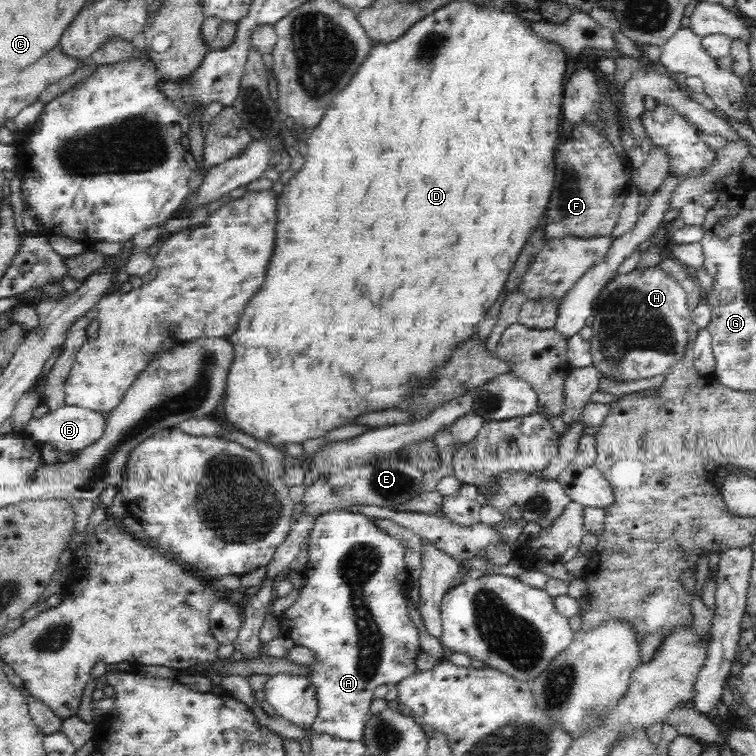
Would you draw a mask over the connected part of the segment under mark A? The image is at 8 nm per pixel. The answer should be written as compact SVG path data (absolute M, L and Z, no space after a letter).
M342 508L335 509L326 514L320 514L313 522L313 528L310 530L309 537L309 560L303 571L304 576L306 576L306 584L304 584L304 588L300 589L300 596L296 598L296 602L279 617L280 628L282 635L288 636L295 644L305 647L314 655L314 660L310 666L308 666L308 672L306 672L306 679L308 679L311 686L314 687L314 691L316 691L316 701L318 701L318 714L311 726L314 734L328 734L331 737L337 738L339 741L358 742L362 740L366 720L370 716L374 690L384 684L398 684L398 682L402 681L404 678L408 678L408 676L415 674L417 671L416 659L422 652L418 637L418 629L414 627L412 619L408 617L407 593L410 591L410 586L408 586L409 573L406 563L404 562L405 551L403 545L396 536L382 530L370 517L356 512L348 512Z

